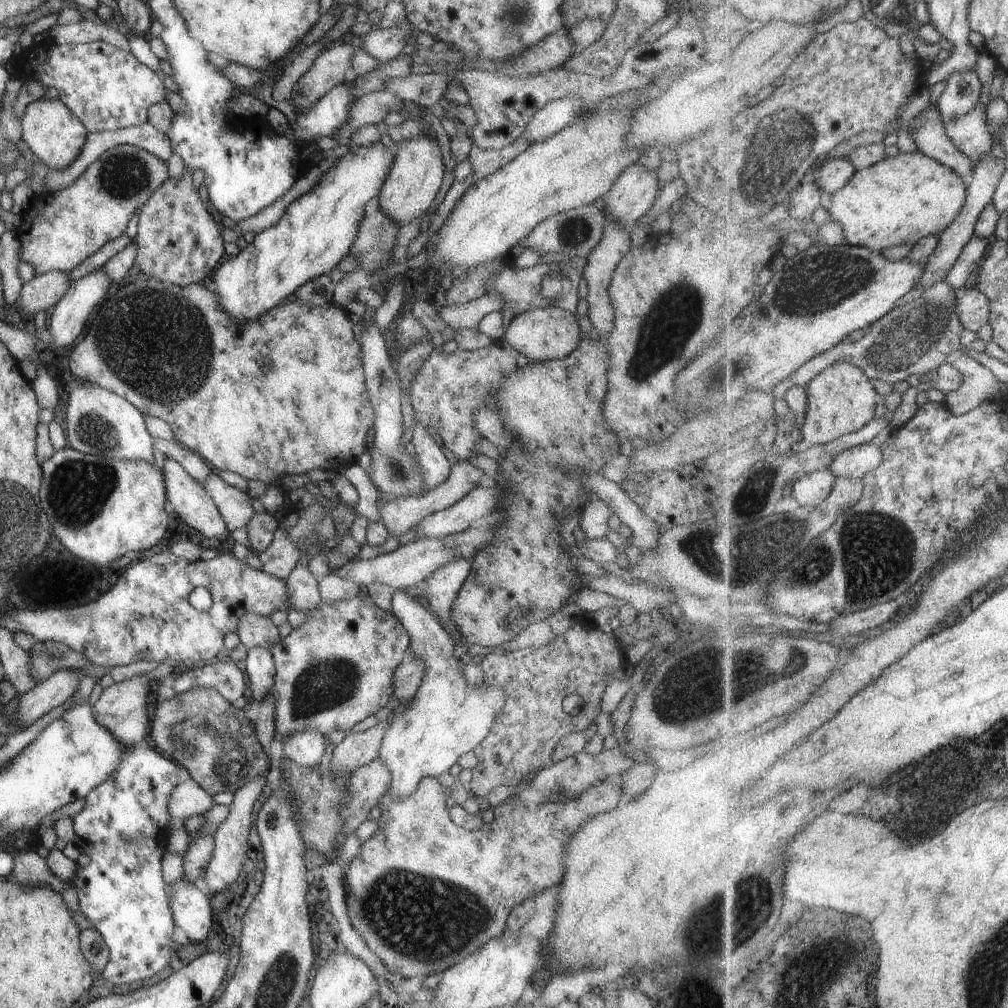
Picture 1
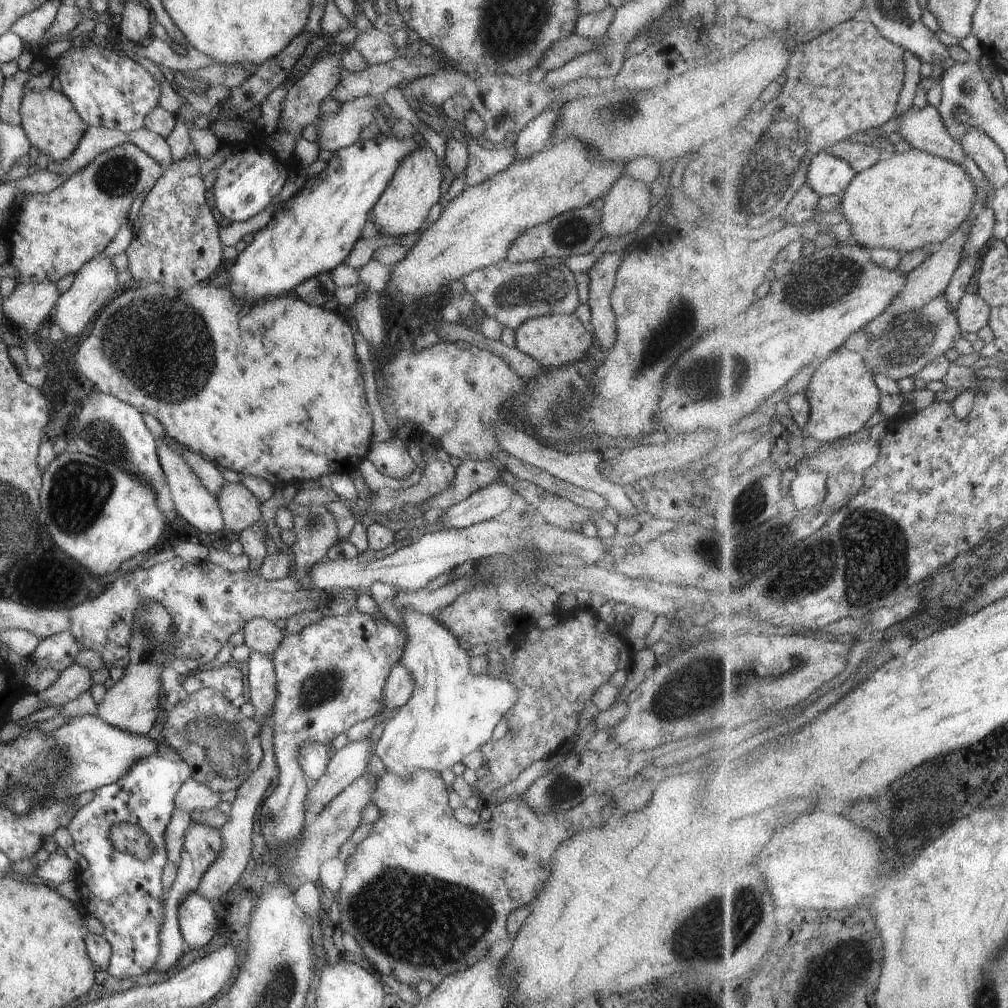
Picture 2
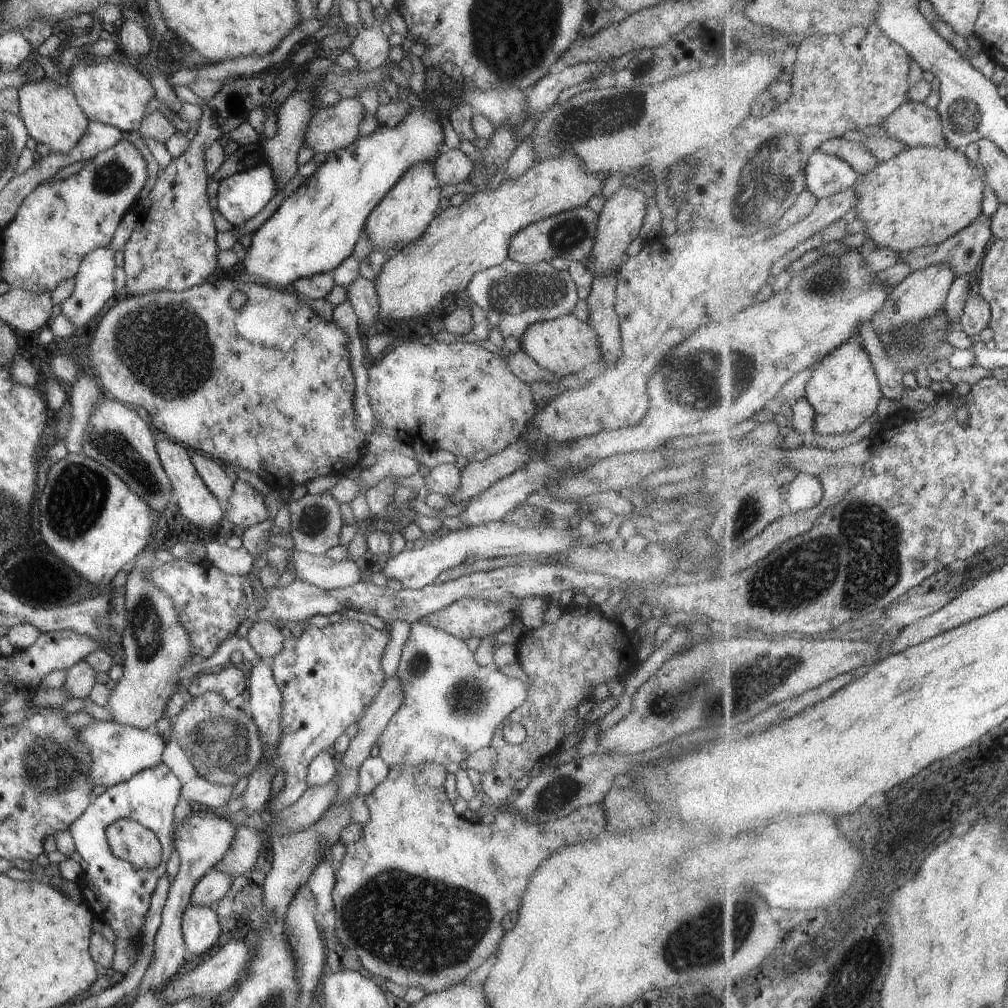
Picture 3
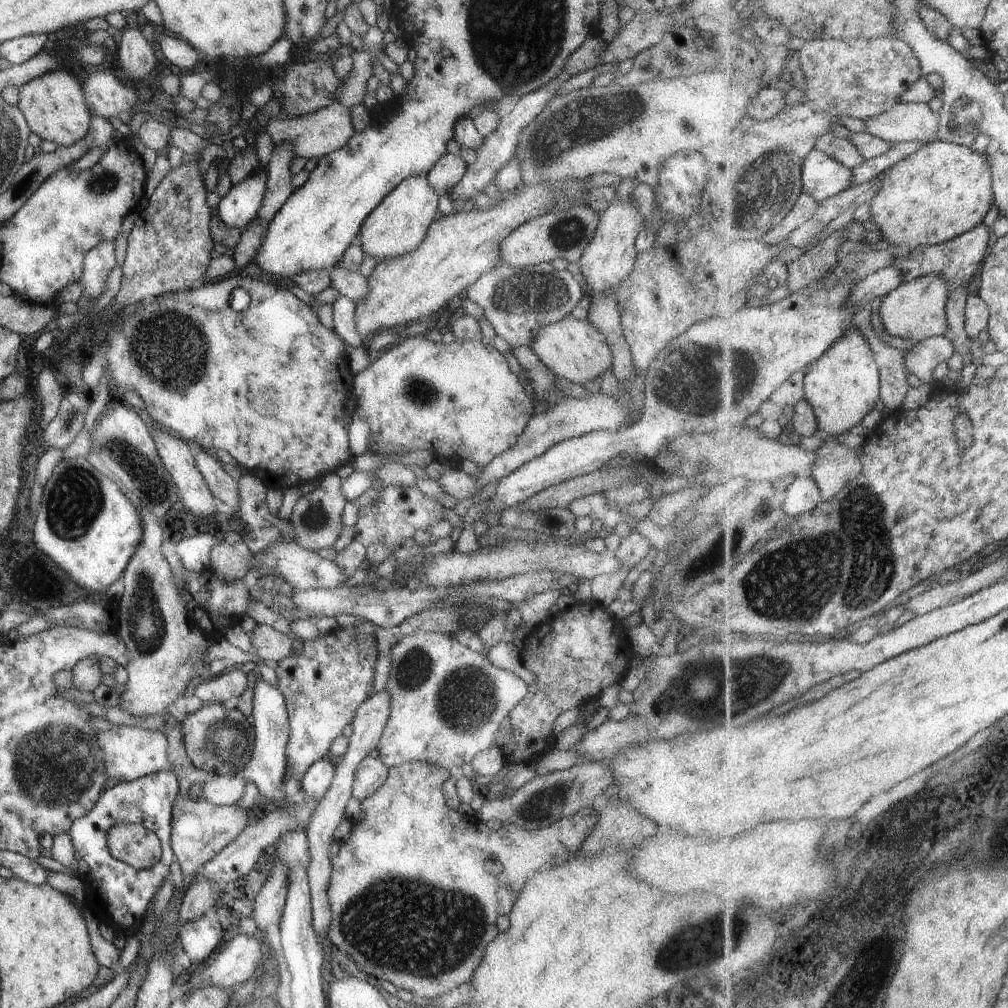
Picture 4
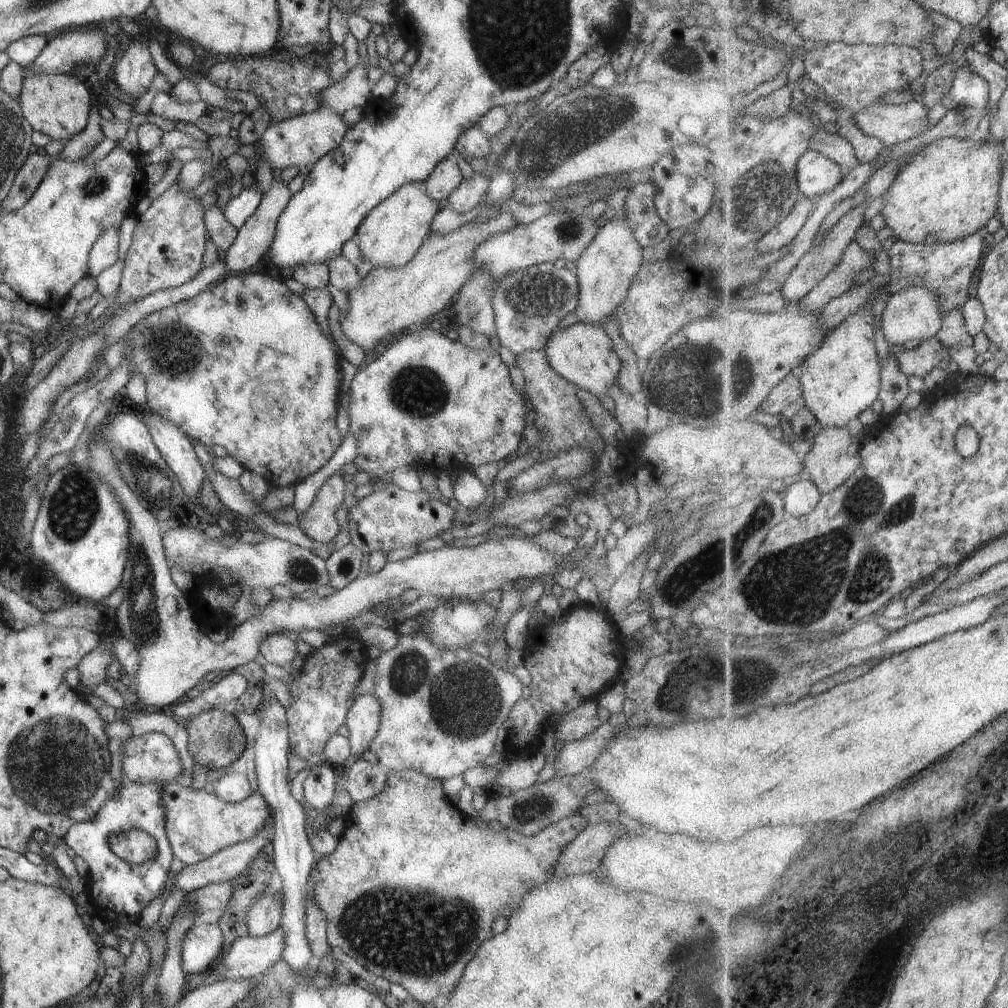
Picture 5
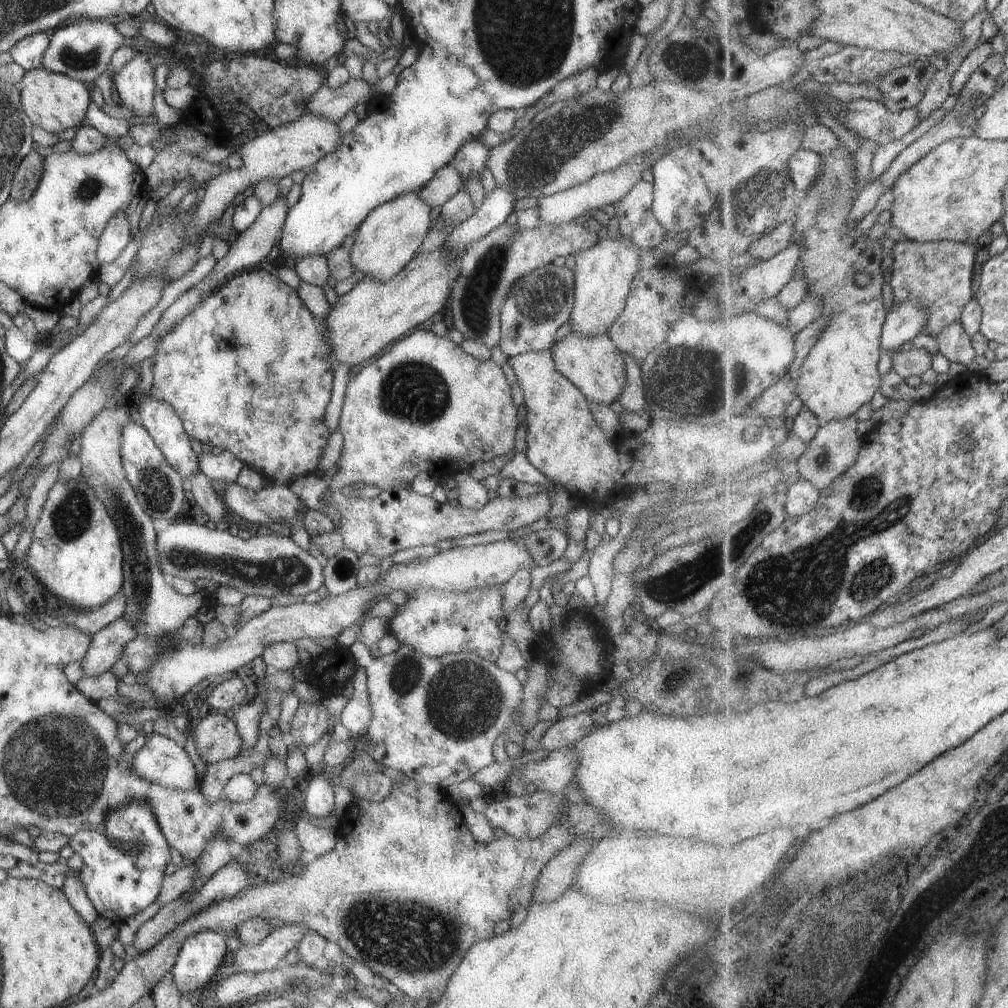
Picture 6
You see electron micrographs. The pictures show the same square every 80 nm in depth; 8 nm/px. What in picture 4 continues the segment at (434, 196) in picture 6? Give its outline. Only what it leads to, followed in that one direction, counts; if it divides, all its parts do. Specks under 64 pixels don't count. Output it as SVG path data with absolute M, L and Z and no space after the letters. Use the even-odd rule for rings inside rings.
M443 153L426 175L426 181L439 195L446 194L464 175L467 164L460 156Z

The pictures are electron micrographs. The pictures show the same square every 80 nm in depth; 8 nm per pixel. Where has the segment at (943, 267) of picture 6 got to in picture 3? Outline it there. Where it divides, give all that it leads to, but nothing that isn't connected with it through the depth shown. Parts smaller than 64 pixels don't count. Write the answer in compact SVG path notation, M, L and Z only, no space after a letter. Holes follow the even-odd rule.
M982 214L975 223L968 226L958 235L947 239L944 243L900 253L899 260L903 262L903 264L910 265L913 273L935 265L949 265L951 270L954 270L957 279L957 277L971 274L971 272L979 266L979 262L981 262L981 258L983 258L983 254L985 254L985 248L989 246L987 242L993 238L993 235L992 220L987 215Z

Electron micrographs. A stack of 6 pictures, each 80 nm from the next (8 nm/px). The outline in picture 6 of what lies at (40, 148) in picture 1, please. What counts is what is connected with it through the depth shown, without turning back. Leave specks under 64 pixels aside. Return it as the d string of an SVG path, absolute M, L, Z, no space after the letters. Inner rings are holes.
M43 67L26 70L19 82L19 90L22 109L31 124L51 134L79 124L92 102L90 90L85 87L85 83L77 82L61 73L46 71Z

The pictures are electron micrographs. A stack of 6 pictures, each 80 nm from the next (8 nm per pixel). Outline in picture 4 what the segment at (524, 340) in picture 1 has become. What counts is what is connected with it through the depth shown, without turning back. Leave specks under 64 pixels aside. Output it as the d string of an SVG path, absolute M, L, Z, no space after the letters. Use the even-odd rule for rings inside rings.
M565 316L556 323L545 325L532 336L529 348L553 375L565 378L575 384L585 384L593 378L601 377L610 370L612 356L604 336L586 319Z

